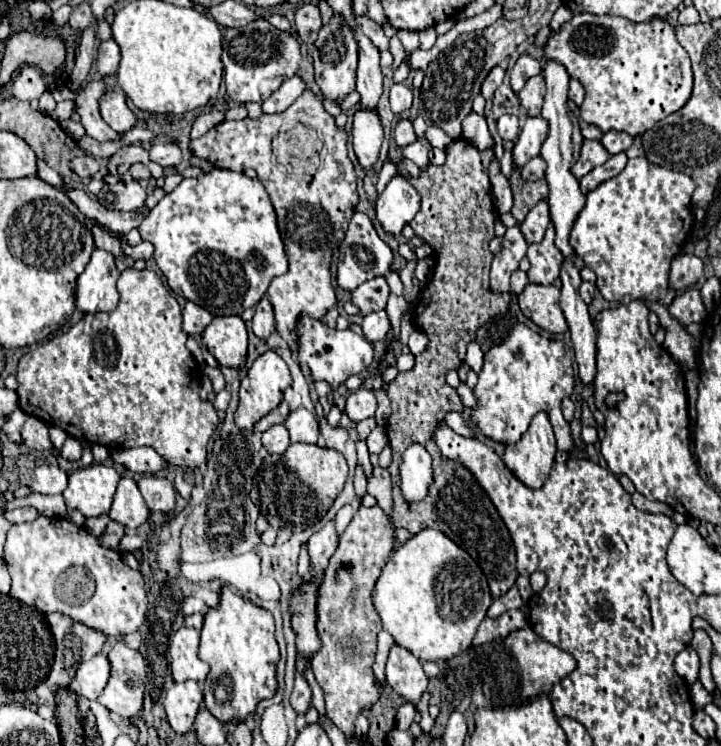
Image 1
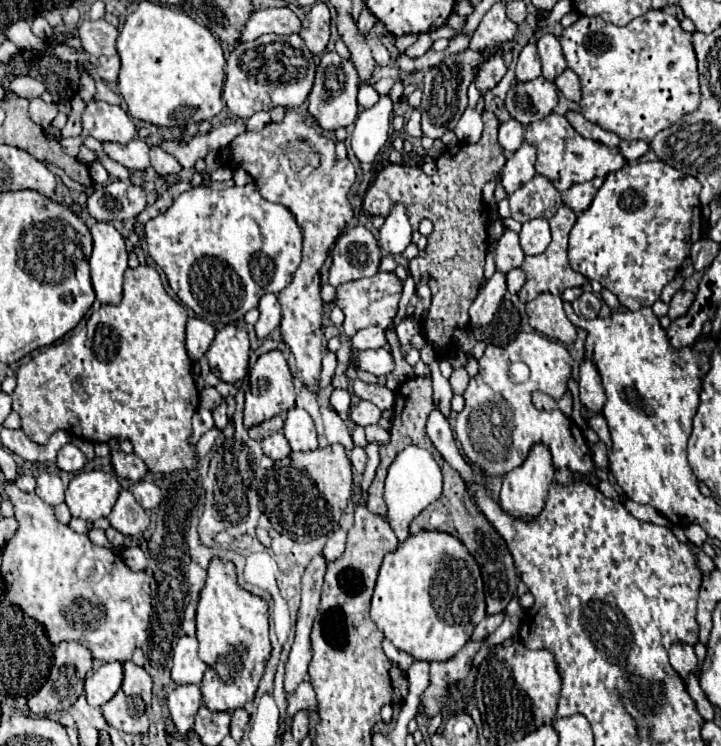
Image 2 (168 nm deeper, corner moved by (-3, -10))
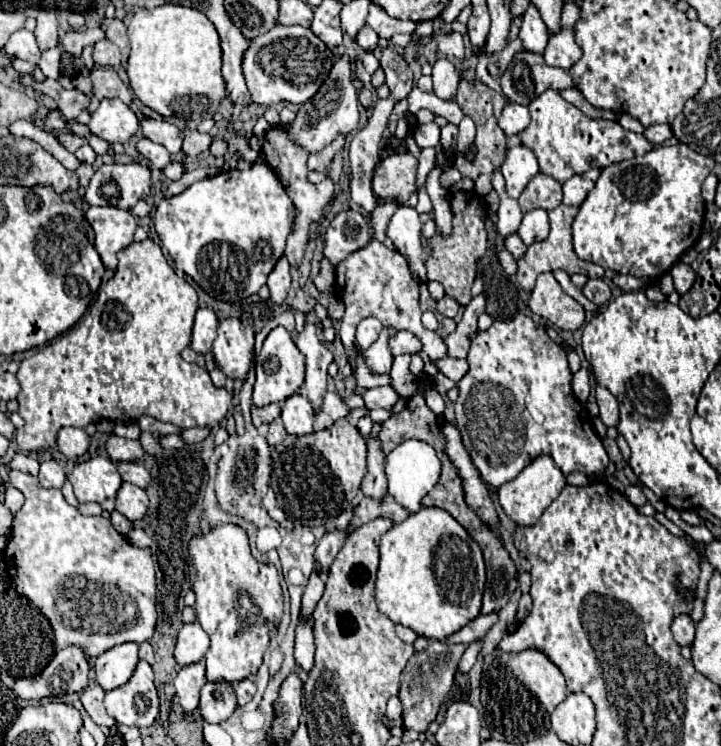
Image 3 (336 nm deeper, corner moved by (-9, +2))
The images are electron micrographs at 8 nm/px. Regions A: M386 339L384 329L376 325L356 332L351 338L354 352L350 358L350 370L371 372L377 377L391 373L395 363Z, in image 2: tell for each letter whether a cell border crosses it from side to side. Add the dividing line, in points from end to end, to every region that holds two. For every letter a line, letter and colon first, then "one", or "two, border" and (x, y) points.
A: two, border (387, 348), (382, 346), (354, 351)

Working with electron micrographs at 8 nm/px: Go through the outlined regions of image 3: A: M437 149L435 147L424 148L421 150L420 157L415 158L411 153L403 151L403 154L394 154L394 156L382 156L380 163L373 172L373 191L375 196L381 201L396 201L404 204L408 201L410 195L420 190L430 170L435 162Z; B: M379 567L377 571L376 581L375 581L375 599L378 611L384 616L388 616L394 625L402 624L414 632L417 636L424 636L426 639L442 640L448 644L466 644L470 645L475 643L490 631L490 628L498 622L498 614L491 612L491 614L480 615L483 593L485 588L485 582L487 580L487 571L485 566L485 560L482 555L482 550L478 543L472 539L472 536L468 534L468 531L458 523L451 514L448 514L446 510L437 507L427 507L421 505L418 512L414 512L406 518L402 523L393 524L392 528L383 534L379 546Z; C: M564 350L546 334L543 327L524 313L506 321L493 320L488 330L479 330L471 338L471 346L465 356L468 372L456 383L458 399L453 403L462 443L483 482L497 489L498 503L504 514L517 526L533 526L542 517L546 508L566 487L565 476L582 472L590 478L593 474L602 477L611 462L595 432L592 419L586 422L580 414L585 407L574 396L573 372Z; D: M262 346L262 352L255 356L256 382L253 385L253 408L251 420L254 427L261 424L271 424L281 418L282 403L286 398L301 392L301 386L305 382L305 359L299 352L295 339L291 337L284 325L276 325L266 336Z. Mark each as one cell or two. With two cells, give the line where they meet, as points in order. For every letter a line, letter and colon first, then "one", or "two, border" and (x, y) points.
A: two, border (417, 158), (415, 171), (416, 190)
B: two, border (479, 615), (476, 615), (468, 623), (448, 635), (445, 640)
C: two, border (564, 477), (553, 459), (549, 455), (543, 454), (526, 465), (511, 480), (496, 488)
D: two, border (281, 403), (277, 401), (266, 405), (253, 406)

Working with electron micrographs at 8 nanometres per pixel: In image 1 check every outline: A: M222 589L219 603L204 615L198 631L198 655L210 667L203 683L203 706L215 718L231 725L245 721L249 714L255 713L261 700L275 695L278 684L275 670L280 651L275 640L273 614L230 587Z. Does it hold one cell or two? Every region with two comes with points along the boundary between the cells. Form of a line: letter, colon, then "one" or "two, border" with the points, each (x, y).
A: one

